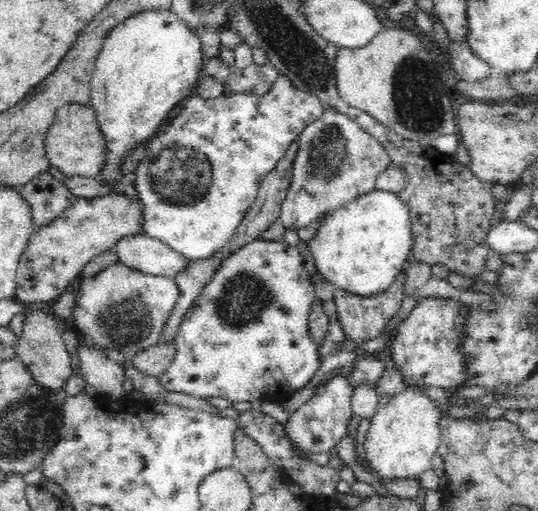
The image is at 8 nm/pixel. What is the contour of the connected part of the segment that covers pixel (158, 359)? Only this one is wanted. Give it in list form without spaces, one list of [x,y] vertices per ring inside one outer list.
[[[160,341],[157,345],[138,352],[131,359],[131,364],[138,371],[158,378],[170,367],[176,353],[175,345],[175,342]]]

